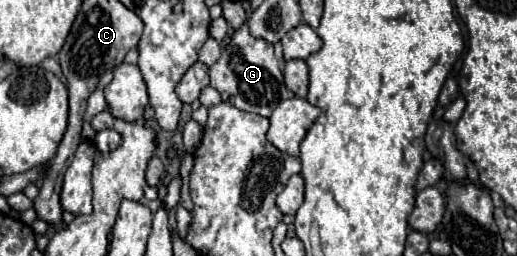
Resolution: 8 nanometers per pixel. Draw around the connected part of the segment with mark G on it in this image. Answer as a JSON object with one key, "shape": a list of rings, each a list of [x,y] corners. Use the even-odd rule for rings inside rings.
{"shape":[[[243,25],[239,31],[233,33],[231,41],[225,45],[221,59],[211,65],[211,87],[215,87],[223,101],[249,113],[257,113],[269,117],[273,109],[283,101],[293,97],[293,93],[283,83],[281,61],[273,55],[273,45],[265,39],[255,39],[249,35],[249,29]]]}

